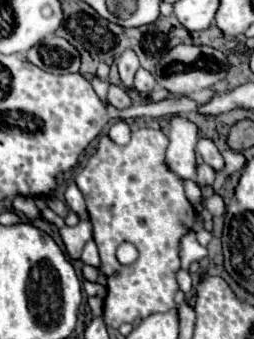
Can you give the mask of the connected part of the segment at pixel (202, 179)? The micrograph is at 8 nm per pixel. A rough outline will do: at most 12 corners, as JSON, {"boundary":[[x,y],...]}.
{"boundary":[[209,164],[197,166],[197,184],[209,186],[215,170]]}

